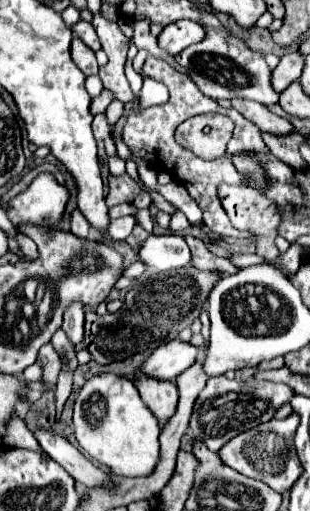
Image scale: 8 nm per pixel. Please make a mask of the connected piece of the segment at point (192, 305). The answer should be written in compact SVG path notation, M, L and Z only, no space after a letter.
M195 265L155 273L139 281L125 297L123 307L117 313L99 317L95 311L85 313L85 347L93 359L101 365L127 359L135 353L147 351L147 355L163 345L165 341L177 339L179 331L191 327L207 307L207 297L217 281L223 277L221 271L201 271Z

